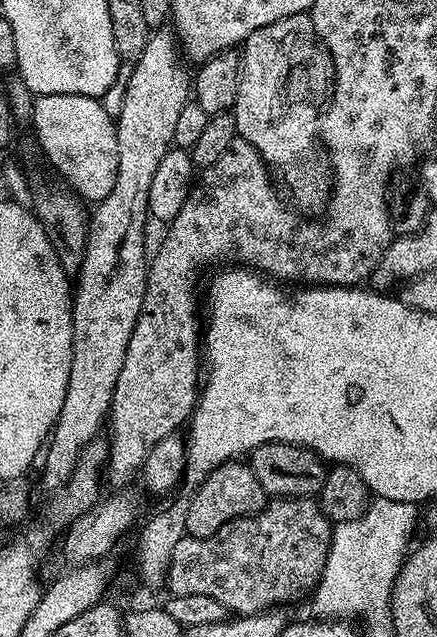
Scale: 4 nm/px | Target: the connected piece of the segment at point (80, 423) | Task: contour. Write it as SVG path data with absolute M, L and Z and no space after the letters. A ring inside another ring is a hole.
M157 30L152 33L147 42L147 46L143 50L143 54L139 54L139 58L132 65L129 72L129 80L125 83L125 93L123 94L123 106L119 110L119 114L115 118L117 126L117 157L119 158L119 166L115 174L115 186L111 186L111 194L107 194L107 198L103 198L92 209L89 216L89 237L85 243L85 257L81 263L81 268L75 273L75 291L72 293L73 298L73 357L71 358L71 374L67 378L67 394L63 398L63 406L59 410L59 418L57 423L53 425L51 439L47 444L45 456L45 484L49 490L56 490L69 479L69 475L75 470L77 459L81 457L81 452L92 440L98 439L100 430L106 423L109 407L111 406L111 398L115 390L115 382L119 382L119 370L123 370L123 358L127 358L127 342L131 342L131 330L135 330L135 322L141 313L143 306L143 294L145 293L145 273L147 271L147 252L145 256L145 220L150 219L149 214L149 195L151 194L151 181L155 170L159 166L159 161L163 159L163 154L167 154L170 148L174 147L173 135L175 134L175 125L179 118L179 113L182 112L183 106L190 103L191 100L191 72L184 68L182 53L179 51L176 35L169 30Z

